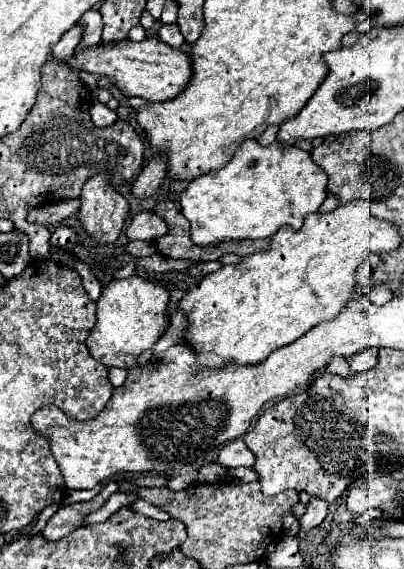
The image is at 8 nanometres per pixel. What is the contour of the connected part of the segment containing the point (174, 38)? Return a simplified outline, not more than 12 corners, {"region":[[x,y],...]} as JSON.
{"region":[[161,25],[157,37],[171,45],[181,47],[183,35],[179,27]]}

